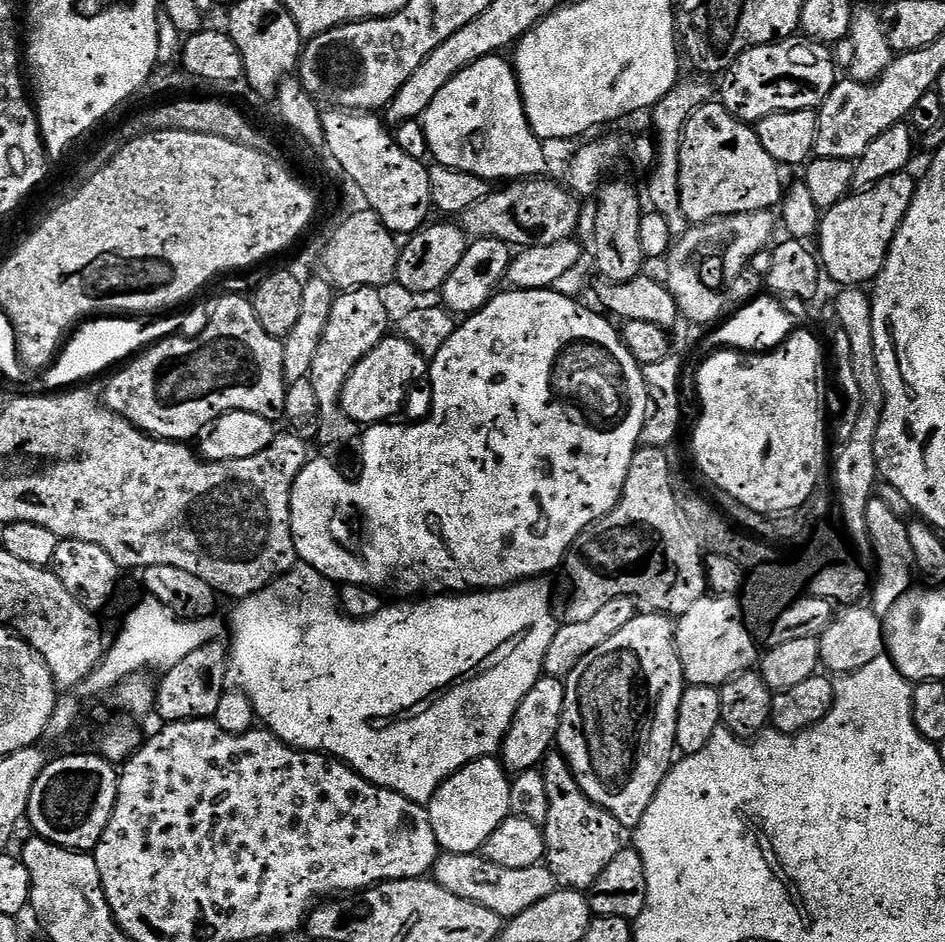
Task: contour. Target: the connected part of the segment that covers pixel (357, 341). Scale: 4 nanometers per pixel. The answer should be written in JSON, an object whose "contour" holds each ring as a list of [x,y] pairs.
{"contour":[[[354,288],[341,291],[333,299],[330,318],[326,322],[322,342],[318,342],[318,354],[314,354],[310,373],[321,410],[339,409],[340,395],[350,374],[354,374],[354,366],[358,366],[358,362],[362,362],[362,358],[366,358],[366,354],[370,354],[370,350],[389,335],[388,308],[380,295],[382,292],[378,288]]]}

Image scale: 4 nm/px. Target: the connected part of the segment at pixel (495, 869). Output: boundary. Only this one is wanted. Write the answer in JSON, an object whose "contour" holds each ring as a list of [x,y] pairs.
{"contour":[[[444,852],[437,856],[434,879],[450,890],[450,894],[486,906],[501,918],[511,918],[522,914],[522,910],[530,910],[530,906],[542,902],[542,898],[550,898],[550,894],[558,888],[547,863],[526,866],[526,870],[510,870],[510,866],[498,866],[498,862],[490,862],[483,854],[477,853]]]}

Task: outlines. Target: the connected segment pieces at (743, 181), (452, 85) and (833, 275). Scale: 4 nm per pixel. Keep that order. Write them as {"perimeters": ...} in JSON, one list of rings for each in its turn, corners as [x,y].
{"perimeters":[[[[707,102],[693,110],[680,140],[680,173],[678,186],[680,189],[682,214],[689,225],[704,224],[707,220],[717,220],[723,216],[746,214],[747,212],[767,212],[775,209],[782,200],[782,184],[780,188],[781,165],[776,163],[766,150],[762,150],[762,142],[758,142],[756,129],[751,124],[737,120],[726,111],[719,102]]],[[[503,55],[483,56],[478,62],[466,66],[430,102],[422,117],[424,133],[431,159],[435,163],[477,176],[489,182],[515,182],[525,178],[536,178],[544,168],[545,145],[528,125],[524,113],[524,100],[520,97],[520,83],[516,80],[516,70],[504,61]]],[[[907,171],[895,172],[892,176],[882,178],[882,182],[878,182],[872,188],[853,191],[821,215],[818,229],[818,259],[827,279],[829,276],[836,286],[871,285],[883,270],[892,240],[896,237],[901,222],[906,218],[910,202],[916,193],[917,181],[911,180],[908,175]]]]}

